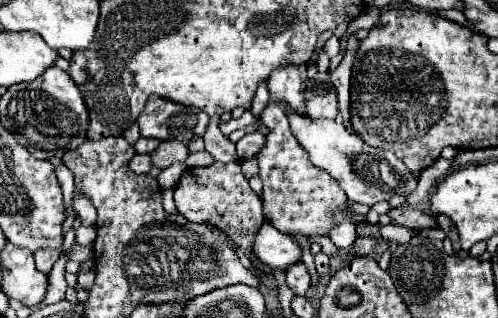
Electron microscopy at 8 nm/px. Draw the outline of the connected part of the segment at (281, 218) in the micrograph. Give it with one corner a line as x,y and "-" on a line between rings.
291,66
289,70
277,70
275,74
271,74
269,82
269,104
267,108
261,112
259,120
263,122
263,126
269,130
267,132
267,140
265,146
261,148
261,152
257,154
257,162
259,162
259,178
263,180
263,194
261,194
261,202
263,202
263,216
265,220
275,226
279,232
285,234
301,234
305,238
315,238
315,236
329,236
333,228
337,228
343,220
351,220
353,224
357,224
353,220
353,216
357,212
353,212
347,204
347,194
337,186
337,182
321,168
317,168
311,160
309,154
303,150
303,146
299,144
299,140
293,136
291,128
289,128
289,118
287,118
287,108
295,110
299,116
307,116
307,108
305,108
305,88
307,88
307,70
305,66

